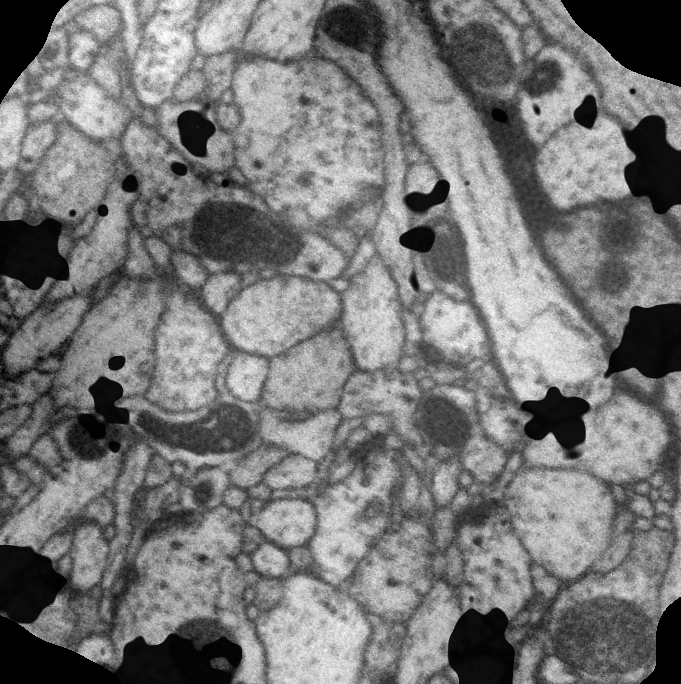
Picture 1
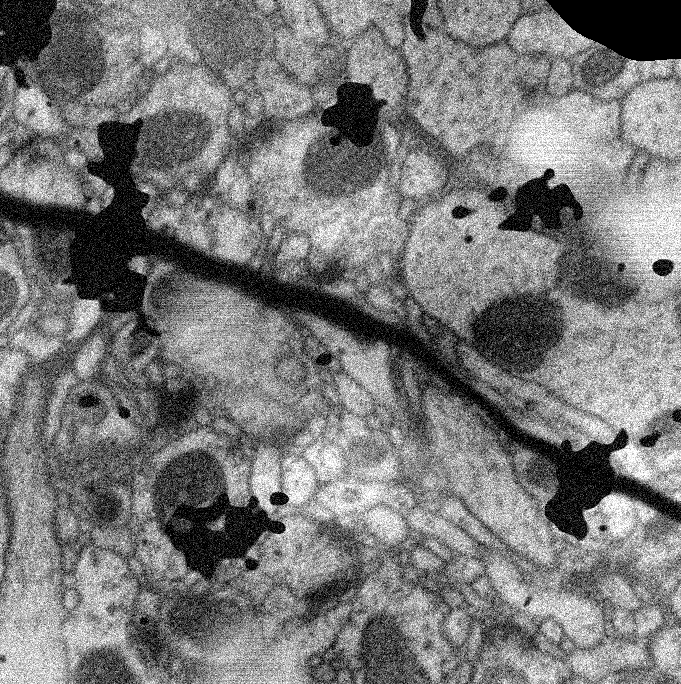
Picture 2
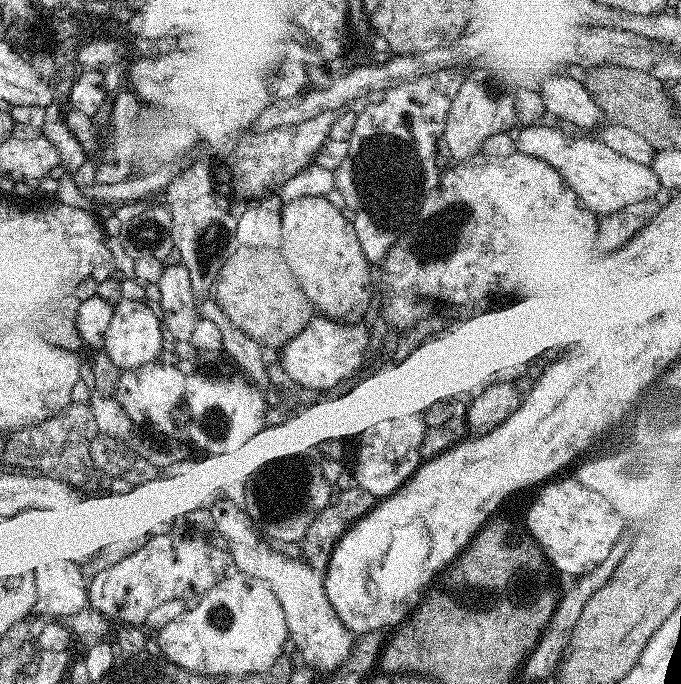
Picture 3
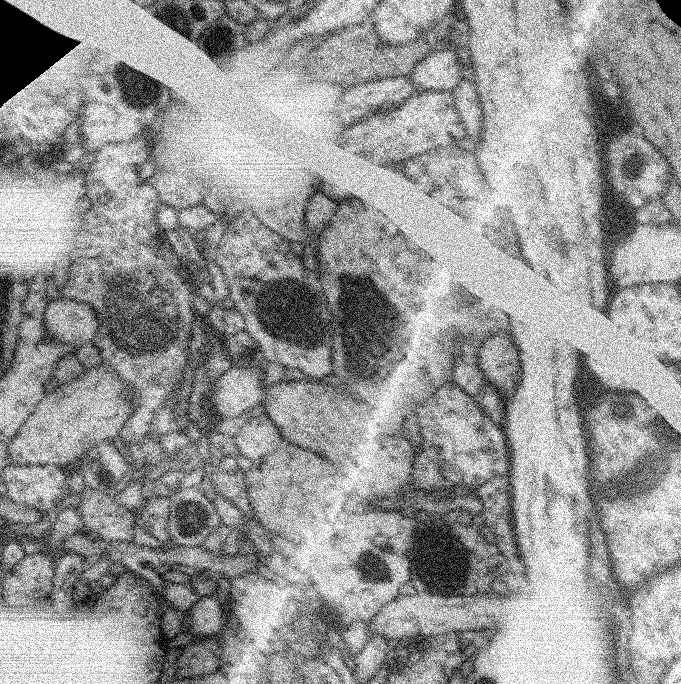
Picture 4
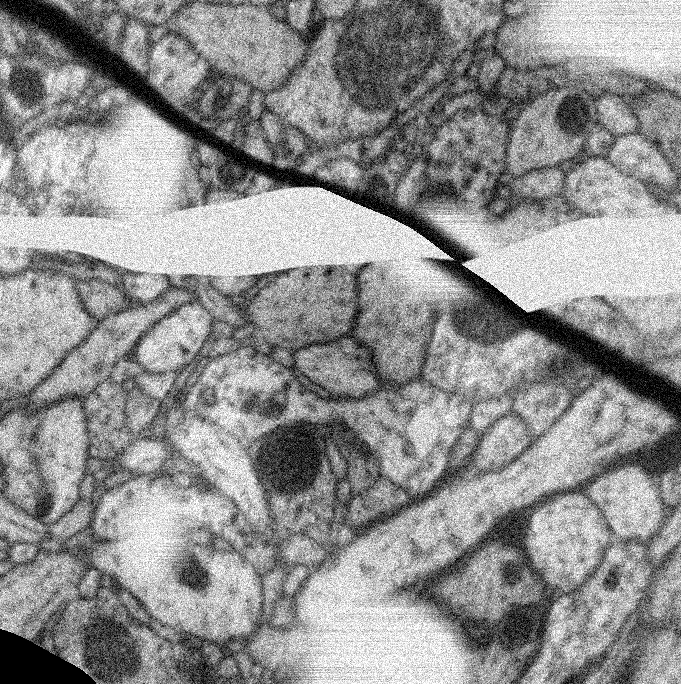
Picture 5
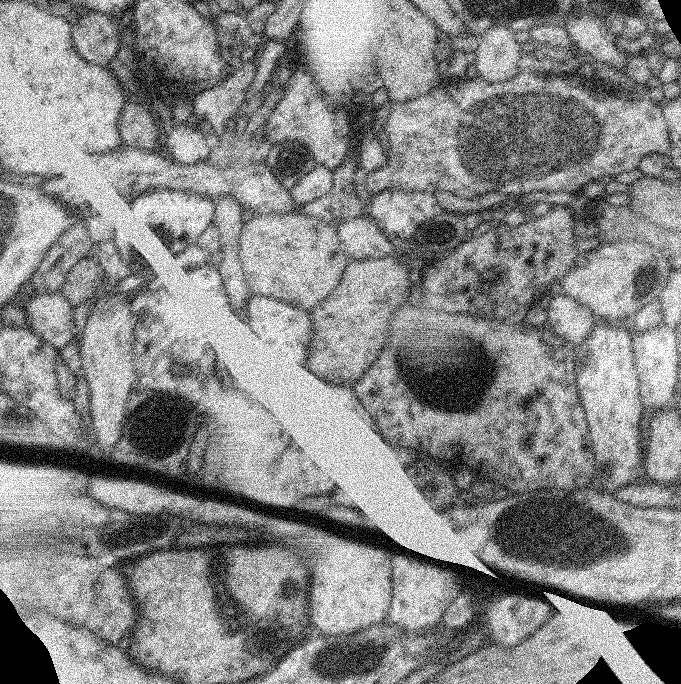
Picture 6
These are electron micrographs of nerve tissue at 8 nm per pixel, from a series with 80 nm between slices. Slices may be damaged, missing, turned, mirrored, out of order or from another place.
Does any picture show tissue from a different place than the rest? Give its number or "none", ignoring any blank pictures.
2

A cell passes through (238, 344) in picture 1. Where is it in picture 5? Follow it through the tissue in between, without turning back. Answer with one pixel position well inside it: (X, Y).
(395, 319)

